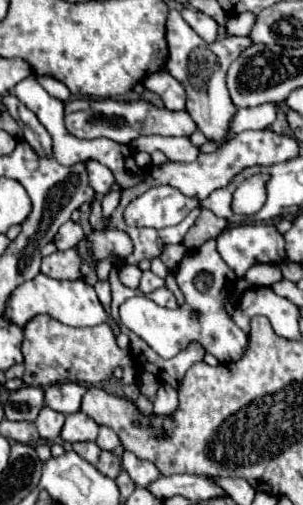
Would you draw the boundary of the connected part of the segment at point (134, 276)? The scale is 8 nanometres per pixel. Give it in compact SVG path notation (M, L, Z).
M122 266L120 268L120 282L128 288L138 288L140 276L142 276L142 272L138 266Z

